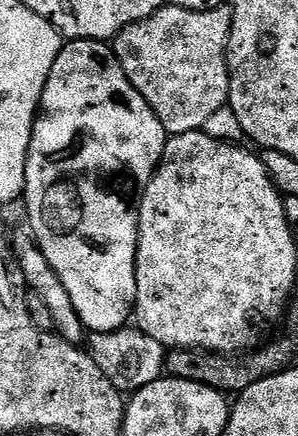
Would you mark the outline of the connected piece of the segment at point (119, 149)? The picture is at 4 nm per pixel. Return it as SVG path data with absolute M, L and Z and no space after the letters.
M73 39L61 46L58 57L51 60L46 77L46 89L40 98L40 110L36 124L32 126L30 149L26 161L26 189L22 200L28 206L28 223L31 234L42 249L46 261L58 273L62 285L66 285L66 293L70 293L70 301L74 301L74 309L78 309L78 317L84 322L89 332L98 334L110 333L123 328L133 318L136 305L136 246L138 245L138 225L140 224L140 202L144 191L150 185L160 159L164 155L166 132L154 109L146 105L142 93L130 85L122 65L118 61L115 50L107 42L98 39Z

